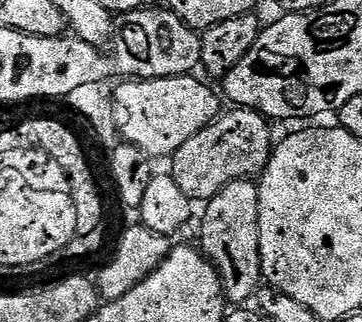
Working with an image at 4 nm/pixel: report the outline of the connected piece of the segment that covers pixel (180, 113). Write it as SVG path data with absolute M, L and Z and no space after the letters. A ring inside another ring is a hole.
M197 74L177 75L163 79L139 79L122 81L114 91L112 106L118 117L124 115L124 125L119 126L121 138L140 148L151 158L172 157L188 141L223 114L223 100L219 92L201 83Z

